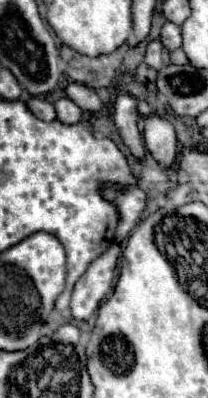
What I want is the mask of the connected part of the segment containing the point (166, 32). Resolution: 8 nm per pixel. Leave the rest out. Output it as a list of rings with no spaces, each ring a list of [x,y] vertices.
[[[165,22],[163,28],[161,28],[159,42],[161,42],[169,52],[181,48],[181,28],[175,26],[175,24],[171,24],[171,22]]]

